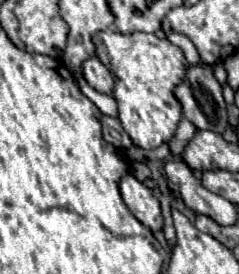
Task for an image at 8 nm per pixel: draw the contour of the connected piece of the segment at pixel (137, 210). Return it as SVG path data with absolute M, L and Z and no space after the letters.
M126 175L120 181L120 193L126 207L144 227L148 227L152 233L162 231L164 219L162 219L160 203L146 185L142 185L134 175Z

